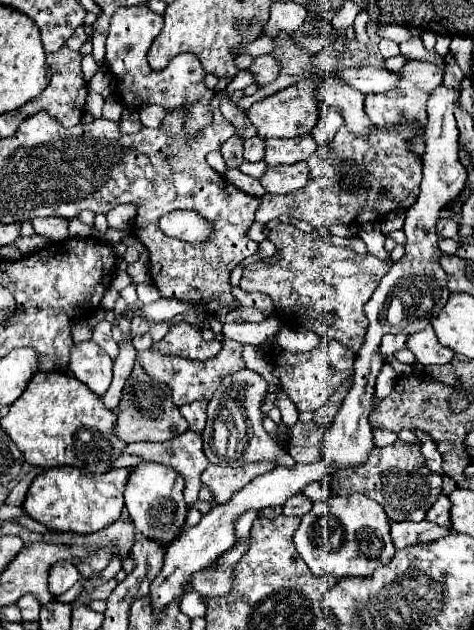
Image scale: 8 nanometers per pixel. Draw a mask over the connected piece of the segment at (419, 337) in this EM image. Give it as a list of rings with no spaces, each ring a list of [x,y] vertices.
[[[425,327],[419,333],[409,335],[407,339],[407,347],[413,351],[417,363],[421,365],[435,365],[435,363],[451,363],[453,359],[453,351],[443,347],[437,341],[437,335],[433,331],[433,327]]]

